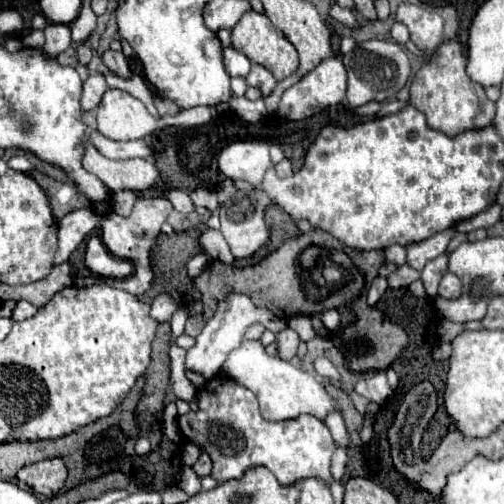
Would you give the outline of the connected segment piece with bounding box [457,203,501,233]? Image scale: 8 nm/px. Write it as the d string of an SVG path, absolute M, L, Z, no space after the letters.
M495 203L495 205L491 205L489 209L481 211L479 215L475 215L475 217L471 217L471 219L467 219L467 221L461 221L461 223L457 225L457 231L469 233L469 231L479 229L479 227L491 227L491 225L495 225L499 219L501 219L501 205Z

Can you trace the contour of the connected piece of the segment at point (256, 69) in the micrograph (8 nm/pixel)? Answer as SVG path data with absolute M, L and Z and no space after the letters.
M253 63L251 73L247 75L247 79L245 79L245 81L247 81L247 85L261 89L263 97L269 97L269 95L273 93L275 85L277 85L275 77L273 77L273 75L263 67L263 65L257 65L257 63Z

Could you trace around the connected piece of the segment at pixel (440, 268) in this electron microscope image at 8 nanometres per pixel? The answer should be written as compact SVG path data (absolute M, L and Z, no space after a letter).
M445 251L443 255L431 259L425 265L425 269L421 271L421 281L423 281L429 297L437 295L437 287L439 287L439 281L443 277L443 273L447 271L447 263L449 263L449 251Z

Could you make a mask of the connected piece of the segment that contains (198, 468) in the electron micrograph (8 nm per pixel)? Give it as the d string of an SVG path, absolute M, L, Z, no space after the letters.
M201 450L201 455L192 468L201 478L210 475L212 470L212 462L209 455L207 455L205 451Z

